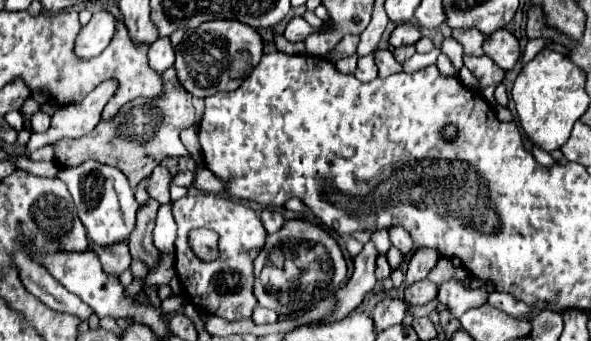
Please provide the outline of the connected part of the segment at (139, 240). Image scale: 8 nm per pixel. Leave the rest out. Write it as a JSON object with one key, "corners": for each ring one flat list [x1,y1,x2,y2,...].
{"corners":[[148,198,148,202,144,206,140,206,138,222,136,222,136,228,128,242,132,258,142,260,148,268,154,268,160,262,160,254,162,254,152,242,152,230,154,230,154,220,156,220,158,208,160,208,160,202,154,198]]}

